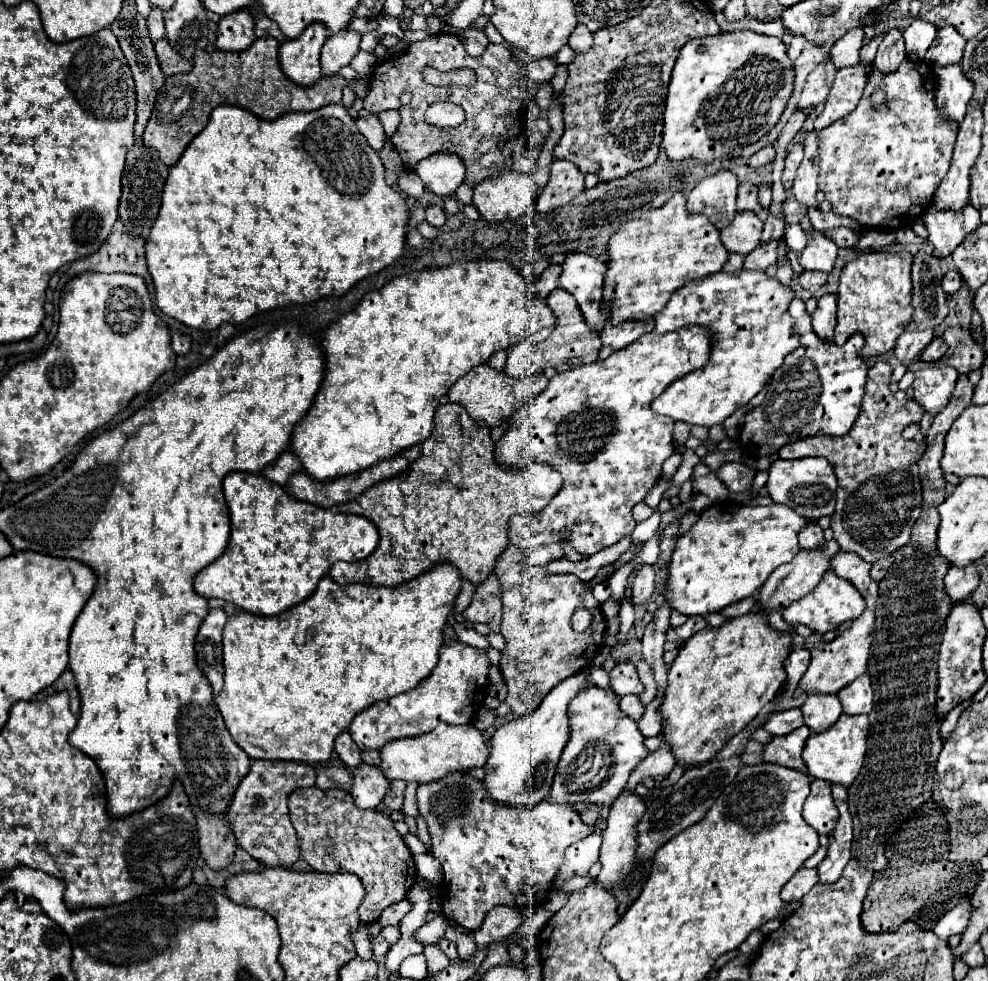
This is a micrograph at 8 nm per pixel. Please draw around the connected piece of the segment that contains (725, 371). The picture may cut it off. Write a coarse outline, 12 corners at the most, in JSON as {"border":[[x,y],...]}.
{"border":[[765,272],[683,284],[657,334],[697,324],[707,366],[651,408],[723,424],[799,346]]}

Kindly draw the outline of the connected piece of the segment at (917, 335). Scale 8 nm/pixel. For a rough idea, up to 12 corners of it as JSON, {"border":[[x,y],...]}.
{"border":[[933,330],[903,332],[893,354],[903,364],[919,362]]}

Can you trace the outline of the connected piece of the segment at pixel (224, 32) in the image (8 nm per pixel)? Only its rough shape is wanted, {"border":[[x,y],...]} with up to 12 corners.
{"border":[[247,10],[223,16],[217,50],[239,52],[255,40]]}

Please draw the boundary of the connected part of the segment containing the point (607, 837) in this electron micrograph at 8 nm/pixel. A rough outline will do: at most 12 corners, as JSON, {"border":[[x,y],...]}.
{"border":[[623,790],[609,810],[597,886],[633,866],[645,800]]}

